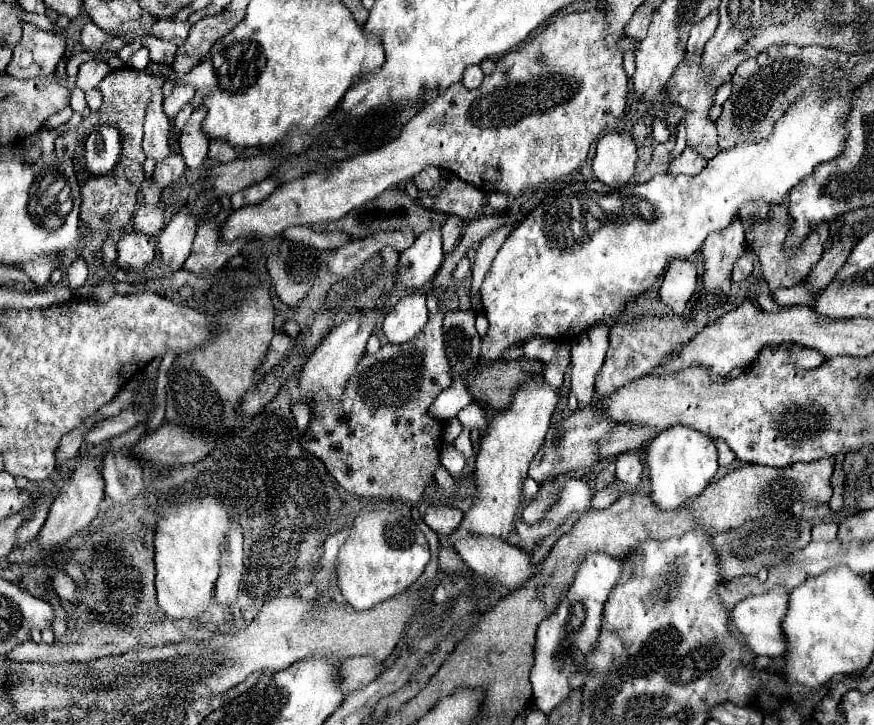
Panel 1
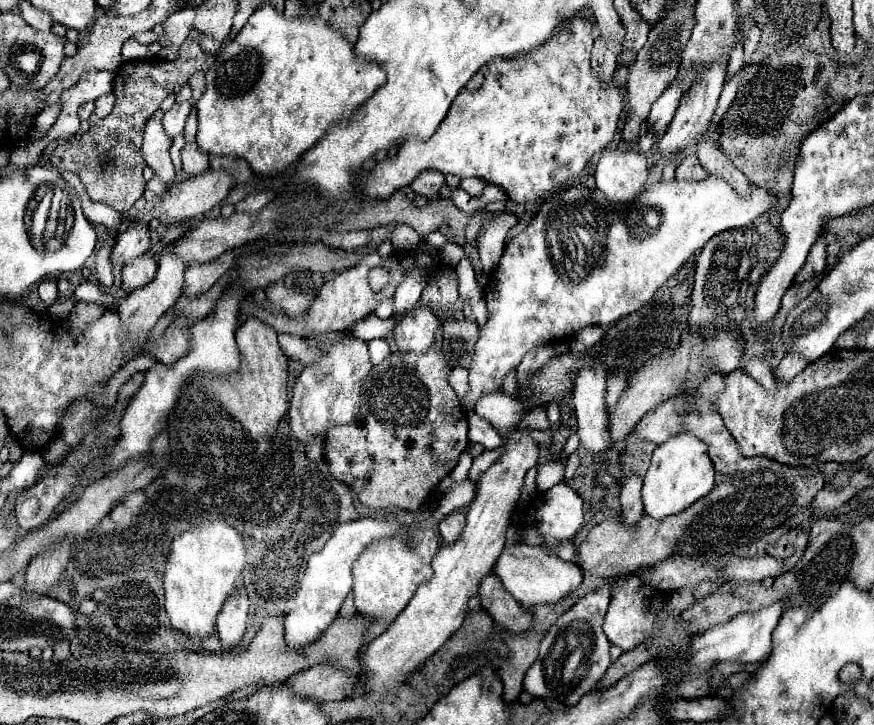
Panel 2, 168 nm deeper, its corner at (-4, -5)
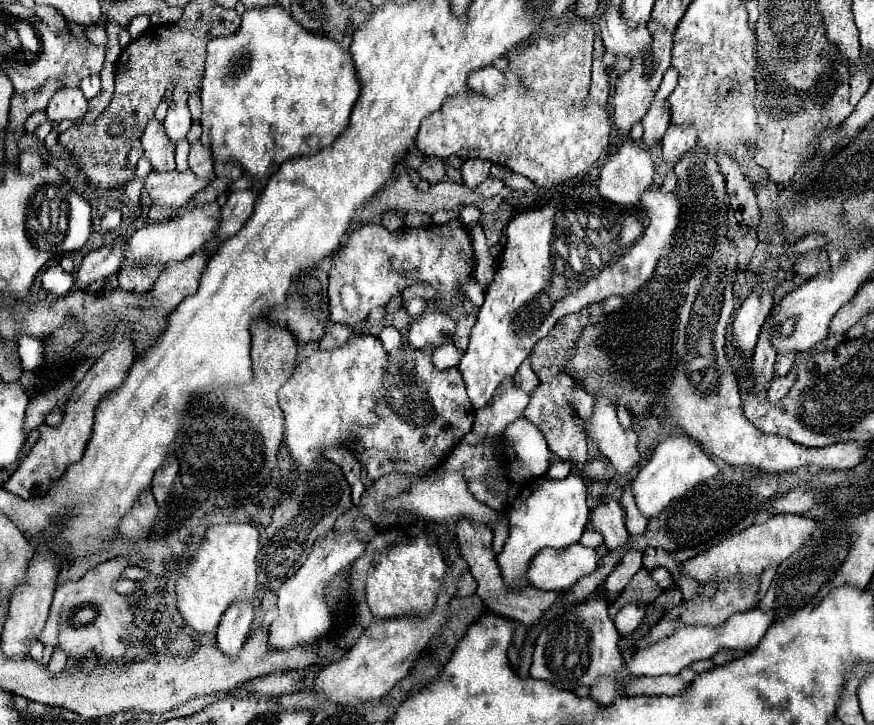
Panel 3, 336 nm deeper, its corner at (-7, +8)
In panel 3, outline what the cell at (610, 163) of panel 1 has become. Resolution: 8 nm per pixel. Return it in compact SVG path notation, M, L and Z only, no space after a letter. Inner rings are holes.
M627 141L617 153L609 155L605 165L601 167L599 173L599 193L611 201L611 203L619 203L619 205L637 205L643 191L653 183L653 157L651 153L635 141Z

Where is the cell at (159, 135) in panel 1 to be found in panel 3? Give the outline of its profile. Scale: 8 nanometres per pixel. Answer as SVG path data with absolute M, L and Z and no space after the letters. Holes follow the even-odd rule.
M151 119L141 137L145 157L151 161L153 171L173 171L175 169L175 145L167 137L161 121Z

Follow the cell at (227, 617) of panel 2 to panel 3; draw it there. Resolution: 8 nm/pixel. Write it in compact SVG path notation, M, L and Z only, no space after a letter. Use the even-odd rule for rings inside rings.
M235 601L233 605L229 605L227 613L223 613L217 625L217 647L229 657L237 657L249 635L251 619L253 607L247 601Z

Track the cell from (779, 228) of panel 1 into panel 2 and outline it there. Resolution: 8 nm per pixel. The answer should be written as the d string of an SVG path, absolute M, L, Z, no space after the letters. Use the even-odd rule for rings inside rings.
M820 236L820 238L814 242L814 246L812 246L812 250L810 250L804 266L802 266L800 272L796 274L796 282L802 284L804 280L810 280L810 278L814 278L814 276L824 274L824 268L826 268L826 240Z

